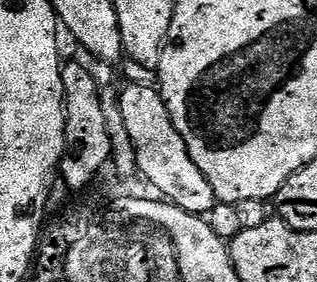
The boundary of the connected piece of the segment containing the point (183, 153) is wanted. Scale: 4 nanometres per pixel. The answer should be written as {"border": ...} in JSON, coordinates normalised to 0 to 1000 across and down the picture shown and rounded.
{"border":[[[423,298],[379,326],[372,372],[379,404],[391,404],[391,447],[426,532],[432,606],[445,624],[451,617],[457,649],[508,670],[533,720],[609,766],[647,770],[666,755],[681,727],[669,660],[631,589],[606,574],[593,518],[580,518],[580,489],[568,489],[568,461],[555,461],[530,404],[508,323],[486,305],[470,312],[461,298]]]}

